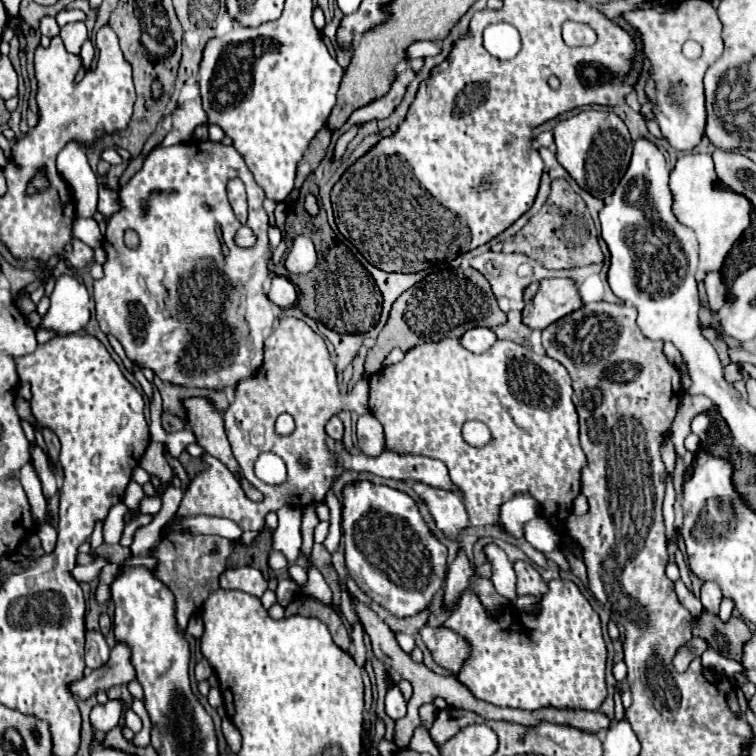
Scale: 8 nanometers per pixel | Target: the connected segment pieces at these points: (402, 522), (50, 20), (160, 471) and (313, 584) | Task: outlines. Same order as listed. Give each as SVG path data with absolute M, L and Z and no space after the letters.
M352 481L342 489L346 569L356 585L396 617L424 611L446 579L446 547L426 525L416 501L392 487Z
M50 15L42 17L42 21L40 21L40 33L42 33L42 35L46 35L46 37L58 35L58 33L60 33L60 27L56 25L56 19L54 19L54 17L50 17Z
M152 441L140 461L140 467L146 469L150 475L156 475L162 483L170 483L172 467L166 461L166 445Z
M310 567L310 571L308 571L308 585L302 591L308 593L308 595L312 595L312 597L316 597L316 599L320 599L326 605L332 599L332 591L330 591L330 587L326 585L324 577L320 575L320 571L316 567Z

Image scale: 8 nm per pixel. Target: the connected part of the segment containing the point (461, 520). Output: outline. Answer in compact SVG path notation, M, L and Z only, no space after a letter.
M414 483L414 491L426 501L436 525L450 539L458 539L468 525L468 515L462 497L454 491L432 487L426 483Z

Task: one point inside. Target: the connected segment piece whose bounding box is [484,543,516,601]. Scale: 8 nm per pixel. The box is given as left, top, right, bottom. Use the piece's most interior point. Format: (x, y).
(502, 575)

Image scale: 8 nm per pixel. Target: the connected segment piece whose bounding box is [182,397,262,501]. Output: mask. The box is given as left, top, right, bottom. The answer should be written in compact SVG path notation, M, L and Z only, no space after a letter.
M186 397L186 399L182 399L182 405L186 409L186 425L194 431L196 443L206 453L220 459L236 475L246 497L250 497L252 501L260 501L262 493L250 481L246 481L238 461L234 459L234 455L230 451L230 443L224 433L222 413L214 407L214 403L206 397Z

